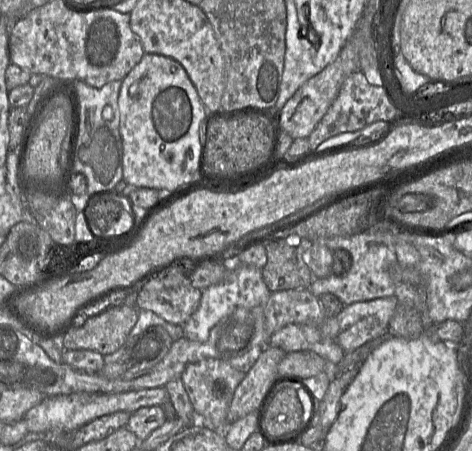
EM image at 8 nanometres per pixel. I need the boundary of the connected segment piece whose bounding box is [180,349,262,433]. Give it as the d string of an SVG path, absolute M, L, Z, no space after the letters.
M252 349L248 353L230 359L204 359L186 366L181 381L191 401L198 421L218 433L224 433L230 422L228 410L240 382L253 367L262 349Z

